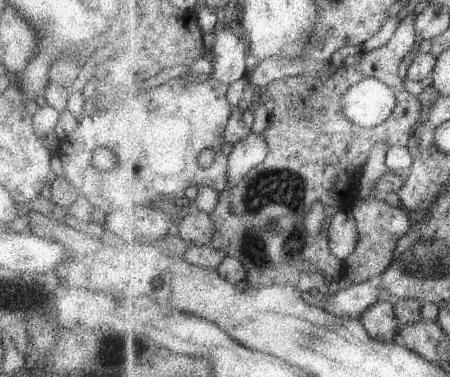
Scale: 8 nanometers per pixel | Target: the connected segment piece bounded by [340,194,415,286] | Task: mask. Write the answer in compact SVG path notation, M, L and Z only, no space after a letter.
M373 194L364 200L356 200L352 204L351 210L357 219L357 226L360 232L360 241L357 250L345 262L342 278L342 286L354 284L354 282L364 283L370 278L378 278L390 269L395 260L396 246L415 224L409 216L410 212L403 206L392 206L384 200L381 195Z

